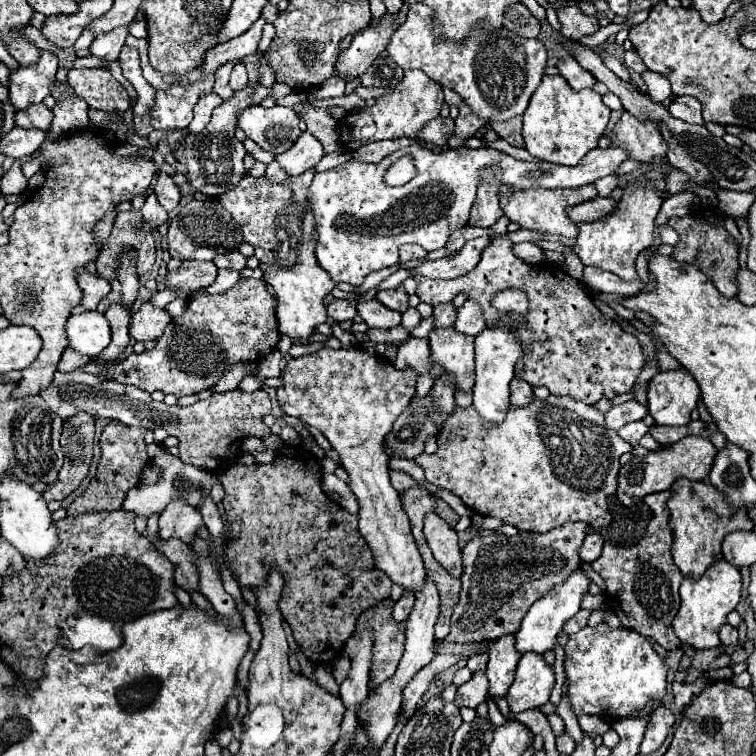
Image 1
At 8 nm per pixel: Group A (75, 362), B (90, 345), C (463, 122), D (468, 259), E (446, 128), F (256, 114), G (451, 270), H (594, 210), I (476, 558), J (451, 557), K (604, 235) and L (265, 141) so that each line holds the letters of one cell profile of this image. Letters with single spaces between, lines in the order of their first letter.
A
B
C
D G
E
F L
H
I
J
K

